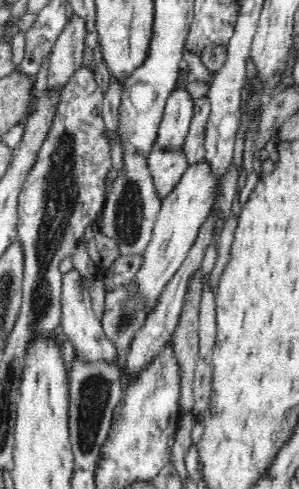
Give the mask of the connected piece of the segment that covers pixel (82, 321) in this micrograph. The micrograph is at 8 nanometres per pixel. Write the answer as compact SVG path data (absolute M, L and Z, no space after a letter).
M76 268L66 273L62 273L62 290L61 290L61 323L60 326L66 337L72 341L75 349L75 356L83 362L120 362L118 356L115 357L115 349L109 338L105 335L101 320L95 316L91 308L91 295L89 287L79 275Z

